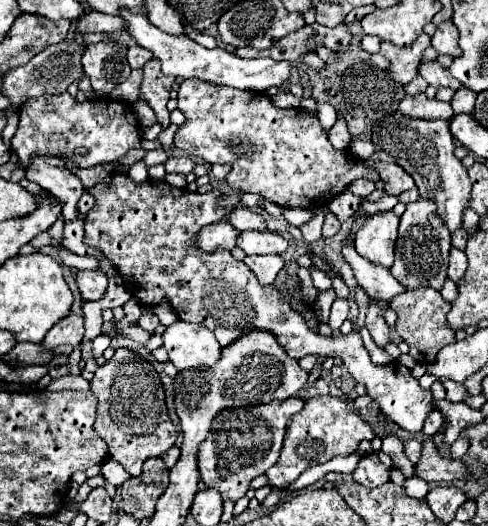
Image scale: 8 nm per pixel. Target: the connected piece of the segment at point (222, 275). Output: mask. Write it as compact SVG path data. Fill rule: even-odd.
M112 172L108 174L102 182L92 186L88 190L94 196L94 208L86 216L84 224L84 244L98 248L118 270L118 274L124 280L124 286L132 292L132 296L142 304L142 306L158 306L162 300L168 300L174 312L178 314L180 320L184 322L194 322L206 326L220 346L228 346L234 342L240 334L246 334L250 330L270 330L276 334L278 344L286 350L290 358L304 358L308 354L314 356L330 356L330 358L340 358L352 378L368 388L368 396L380 404L382 412L394 420L398 426L402 426L408 432L420 432L424 426L424 420L428 414L434 410L434 398L430 390L422 390L418 380L410 374L406 366L400 362L390 362L386 366L374 366L370 360L370 354L366 352L364 344L360 342L358 332L350 332L348 336L322 336L314 332L304 316L292 308L290 300L278 290L276 284L264 286L258 282L258 278L248 270L248 266L240 260L236 260L230 252L218 250L218 252L204 252L196 246L196 234L202 230L202 226L214 224L226 214L230 214L234 208L224 208L218 204L222 198L220 190L212 190L208 194L198 194L182 188L174 188L164 180L154 180L146 178L144 182L136 184L128 174L122 172Z

